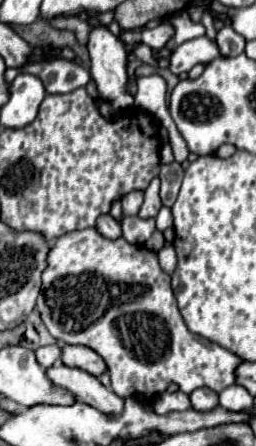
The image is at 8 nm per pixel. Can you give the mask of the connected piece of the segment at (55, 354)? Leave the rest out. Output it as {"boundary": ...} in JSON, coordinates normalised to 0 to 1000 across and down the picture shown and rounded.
{"boundary":[[[223,767],[223,771],[207,771],[207,776],[168,776],[168,780],[152,780],[137,794],[145,794],[152,816],[160,816],[168,825],[191,825],[191,821],[207,821],[215,812],[238,807],[238,771]]]}

